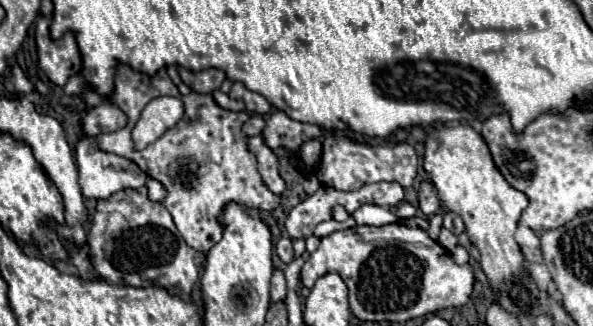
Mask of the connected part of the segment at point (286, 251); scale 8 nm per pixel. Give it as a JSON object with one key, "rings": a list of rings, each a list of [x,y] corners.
{"rings":[[[282,238],[276,242],[276,252],[280,256],[282,262],[292,262],[292,246],[290,246],[290,240],[288,238]]]}

